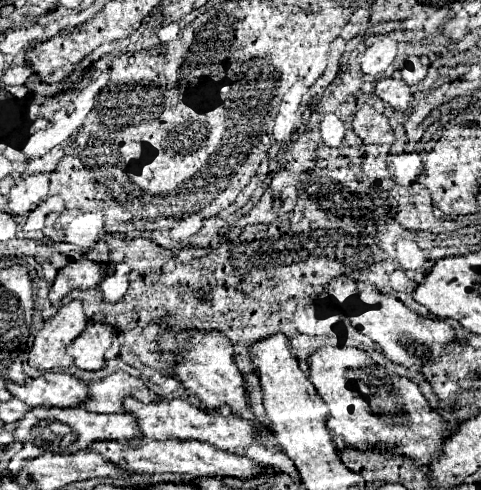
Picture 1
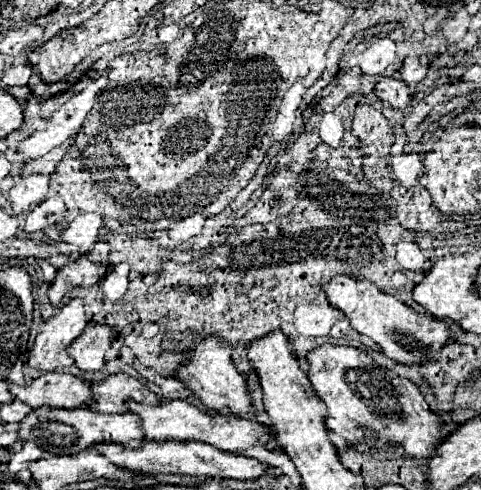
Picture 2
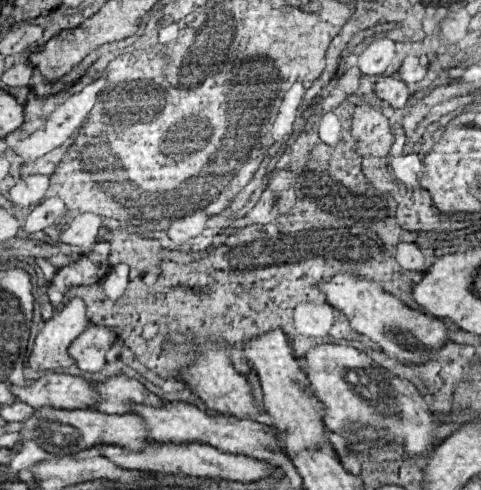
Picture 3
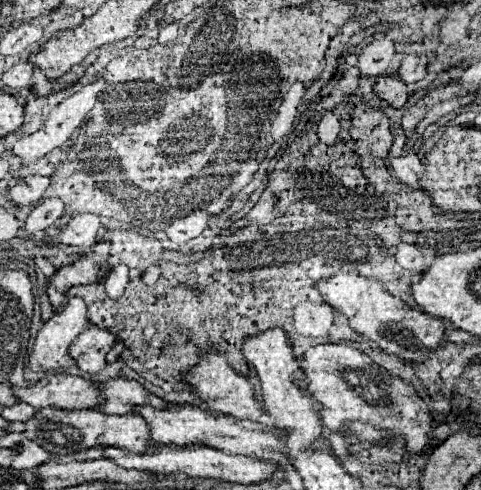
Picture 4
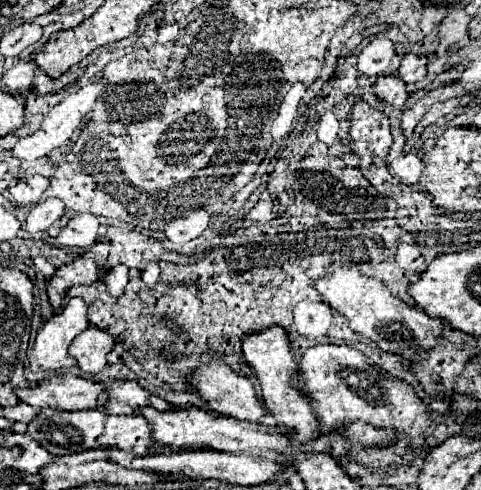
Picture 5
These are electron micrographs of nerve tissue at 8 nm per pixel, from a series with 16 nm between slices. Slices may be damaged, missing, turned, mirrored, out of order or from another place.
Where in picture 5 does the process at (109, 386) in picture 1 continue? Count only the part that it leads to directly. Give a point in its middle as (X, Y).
(126, 397)

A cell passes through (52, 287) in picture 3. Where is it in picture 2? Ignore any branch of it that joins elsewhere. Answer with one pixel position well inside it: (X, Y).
(83, 273)

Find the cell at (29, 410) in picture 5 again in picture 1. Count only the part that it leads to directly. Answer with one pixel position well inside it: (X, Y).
(9, 412)

